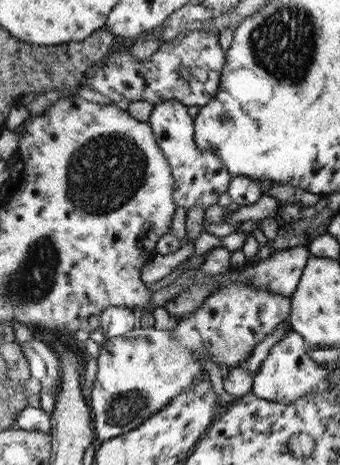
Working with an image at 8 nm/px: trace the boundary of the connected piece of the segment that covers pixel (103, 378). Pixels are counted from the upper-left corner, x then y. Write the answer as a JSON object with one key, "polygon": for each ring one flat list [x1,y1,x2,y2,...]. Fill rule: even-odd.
{"polygon":[[232,283,228,287,220,287,216,293,211,293,194,313,178,319,174,330,142,329,117,335,104,341,100,346,98,371,96,380,90,390,89,402,95,415,95,431,97,443,115,438,135,430,148,418,152,417,164,406,170,405,174,398,187,394,196,387,196,383,210,381,210,374,200,366,198,359,204,358,217,363,223,373,237,368,246,355,252,355,252,347,260,343,266,335,270,335,280,324,288,323,291,319,292,300,289,297,276,295,264,289,256,289,252,285]]}

